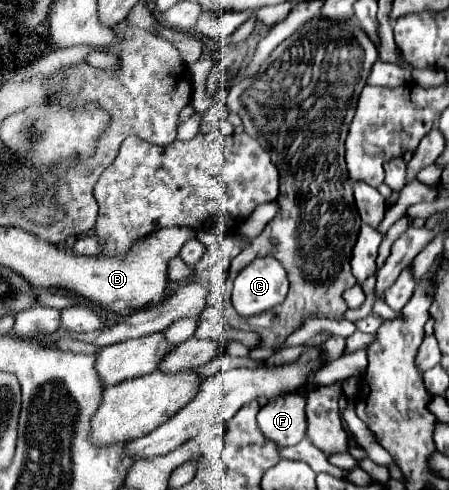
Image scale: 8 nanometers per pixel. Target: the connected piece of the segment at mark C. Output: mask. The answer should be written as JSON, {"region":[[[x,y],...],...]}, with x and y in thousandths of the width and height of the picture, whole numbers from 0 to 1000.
{"region":[[[610,524],[566,529],[521,571],[514,614],[539,647],[624,622],[641,598],[641,565]]]}

